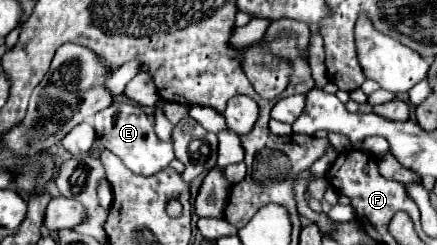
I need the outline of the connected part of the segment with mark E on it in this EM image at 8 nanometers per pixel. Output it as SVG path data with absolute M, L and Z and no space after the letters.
M113 103L101 113L93 117L93 127L97 131L99 141L115 153L127 169L131 169L137 175L151 175L161 169L165 169L173 159L173 147L165 141L161 141L153 131L153 119L145 113L145 109L137 103Z

